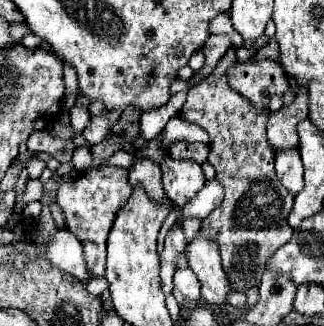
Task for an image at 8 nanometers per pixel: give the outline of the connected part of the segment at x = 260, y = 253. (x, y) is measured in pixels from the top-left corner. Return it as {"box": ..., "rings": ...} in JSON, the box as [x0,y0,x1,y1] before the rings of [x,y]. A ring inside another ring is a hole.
{"box":[181,48,293,292],"rings":[[[231,48],[215,72],[193,86],[187,94],[187,102],[181,108],[181,116],[189,122],[199,124],[211,138],[209,162],[217,172],[217,180],[225,188],[225,198],[219,208],[215,208],[201,224],[201,230],[207,234],[213,232],[223,270],[233,282],[233,290],[247,292],[249,288],[261,286],[261,274],[251,274],[253,268],[263,268],[269,254],[289,242],[293,230],[287,224],[287,214],[293,208],[293,194],[285,190],[273,168],[275,150],[269,146],[265,136],[267,112],[253,106],[245,96],[231,90],[227,84],[227,68],[235,62],[235,48]]]}

